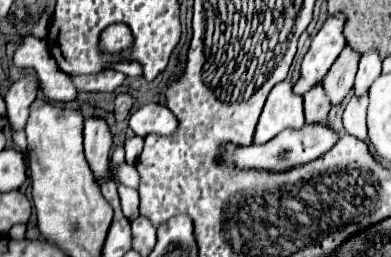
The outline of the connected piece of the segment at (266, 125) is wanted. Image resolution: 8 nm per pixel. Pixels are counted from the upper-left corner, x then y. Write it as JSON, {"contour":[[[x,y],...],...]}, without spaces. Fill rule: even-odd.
{"contour":[[[281,81],[271,89],[257,123],[253,143],[265,143],[283,129],[301,129],[305,125],[303,97],[293,95],[291,89],[291,81]]]}

